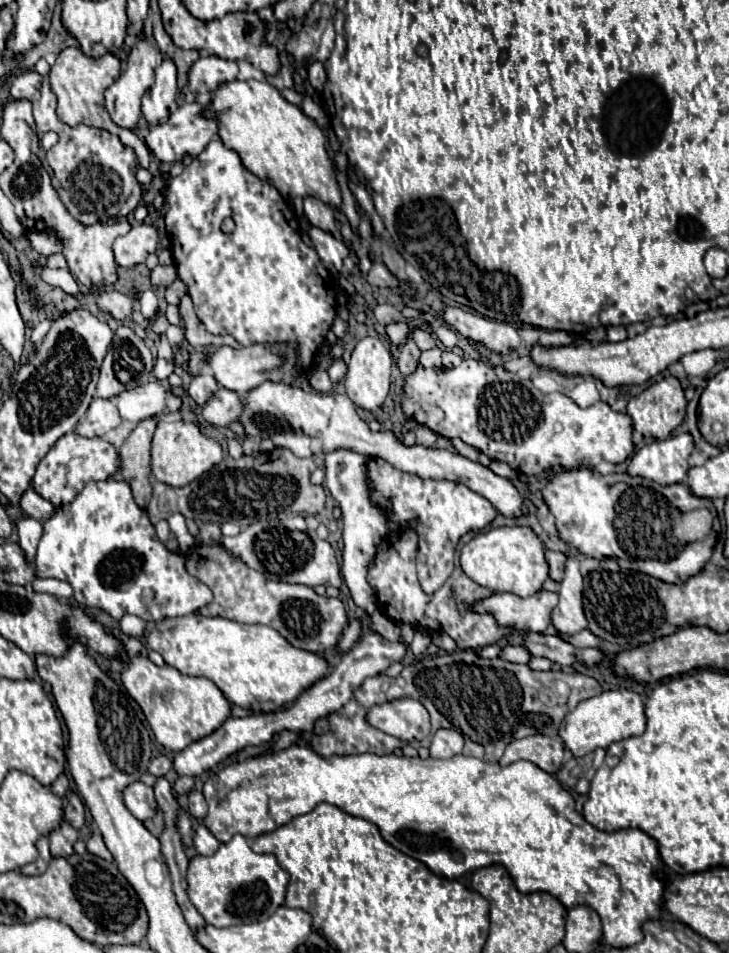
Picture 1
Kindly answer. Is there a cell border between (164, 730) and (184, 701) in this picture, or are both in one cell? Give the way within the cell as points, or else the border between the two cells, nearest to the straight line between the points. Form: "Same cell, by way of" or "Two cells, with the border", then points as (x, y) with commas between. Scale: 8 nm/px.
Same cell, by way of (175, 734)

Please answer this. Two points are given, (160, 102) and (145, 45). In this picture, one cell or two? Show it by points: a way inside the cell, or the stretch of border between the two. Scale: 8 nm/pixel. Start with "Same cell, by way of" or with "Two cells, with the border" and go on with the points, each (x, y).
Two cells, with the border (142, 115), (142, 98), (149, 90), (149, 87), (151, 87), (152, 82), (154, 82), (154, 68), (160, 65), (163, 56)

